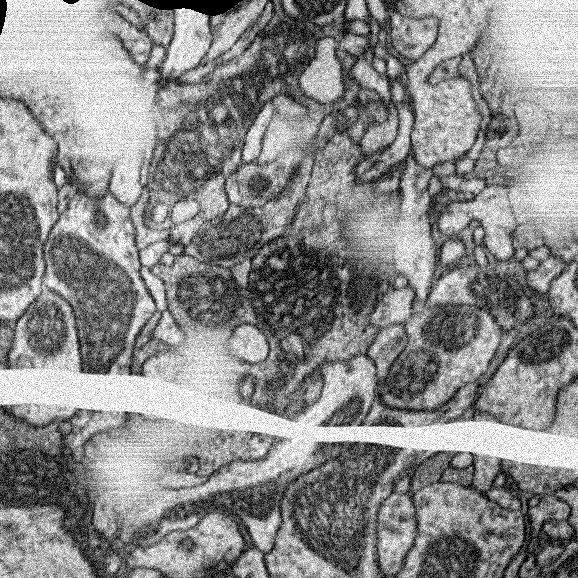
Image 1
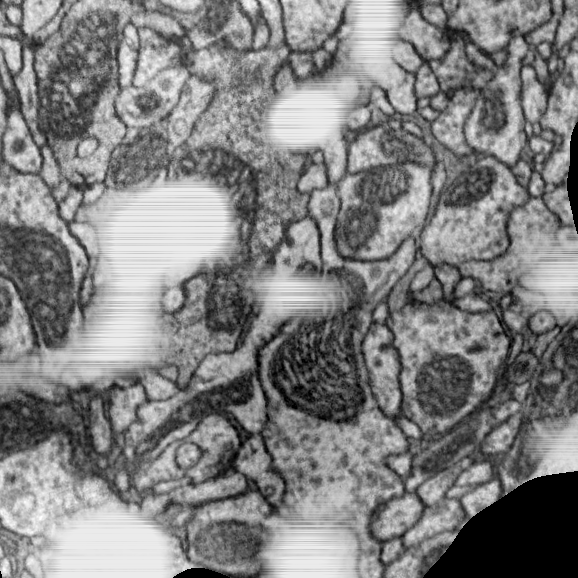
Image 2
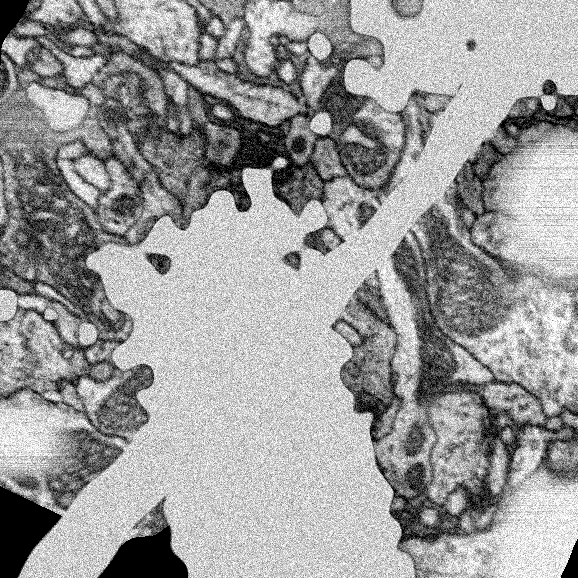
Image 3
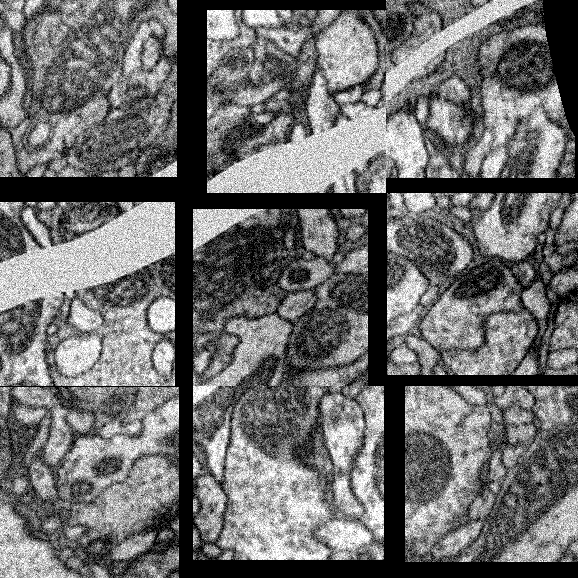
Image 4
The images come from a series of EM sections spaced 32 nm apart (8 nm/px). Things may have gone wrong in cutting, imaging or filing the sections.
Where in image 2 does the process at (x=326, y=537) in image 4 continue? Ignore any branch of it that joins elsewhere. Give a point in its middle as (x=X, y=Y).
(x=401, y=464)

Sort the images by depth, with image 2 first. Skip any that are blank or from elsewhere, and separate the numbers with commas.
2, 1, 3, 4

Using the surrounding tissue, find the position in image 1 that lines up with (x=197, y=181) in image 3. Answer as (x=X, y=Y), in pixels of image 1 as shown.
(x=313, y=226)

